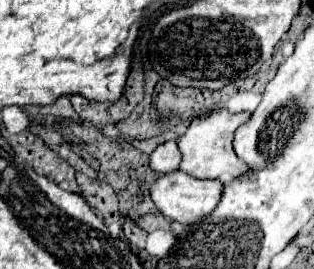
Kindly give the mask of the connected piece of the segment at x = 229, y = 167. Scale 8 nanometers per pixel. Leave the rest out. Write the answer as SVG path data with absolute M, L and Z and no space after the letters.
M213 110L207 116L195 118L187 132L181 136L179 150L181 150L181 170L191 174L193 178L213 178L213 180L233 180L241 174L249 172L249 166L241 162L241 158L233 150L233 134L239 126L249 122L251 112L229 112L229 110Z

